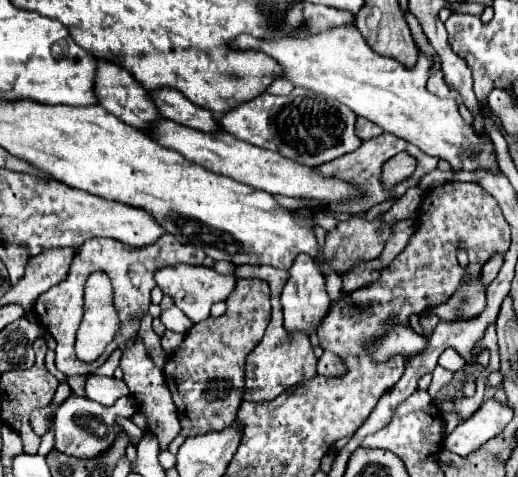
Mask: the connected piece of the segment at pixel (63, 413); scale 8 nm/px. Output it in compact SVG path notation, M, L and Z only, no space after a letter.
M71 394L57 408L57 414L55 414L55 448L53 450L81 458L81 460L97 458L99 454L107 452L109 446L113 446L113 442L115 442L115 434L113 434L115 418L117 416L131 418L135 412L137 412L137 404L133 402L131 396L119 398L117 406L113 406L113 410L109 410L107 406L101 406L89 398L79 398L79 396Z

